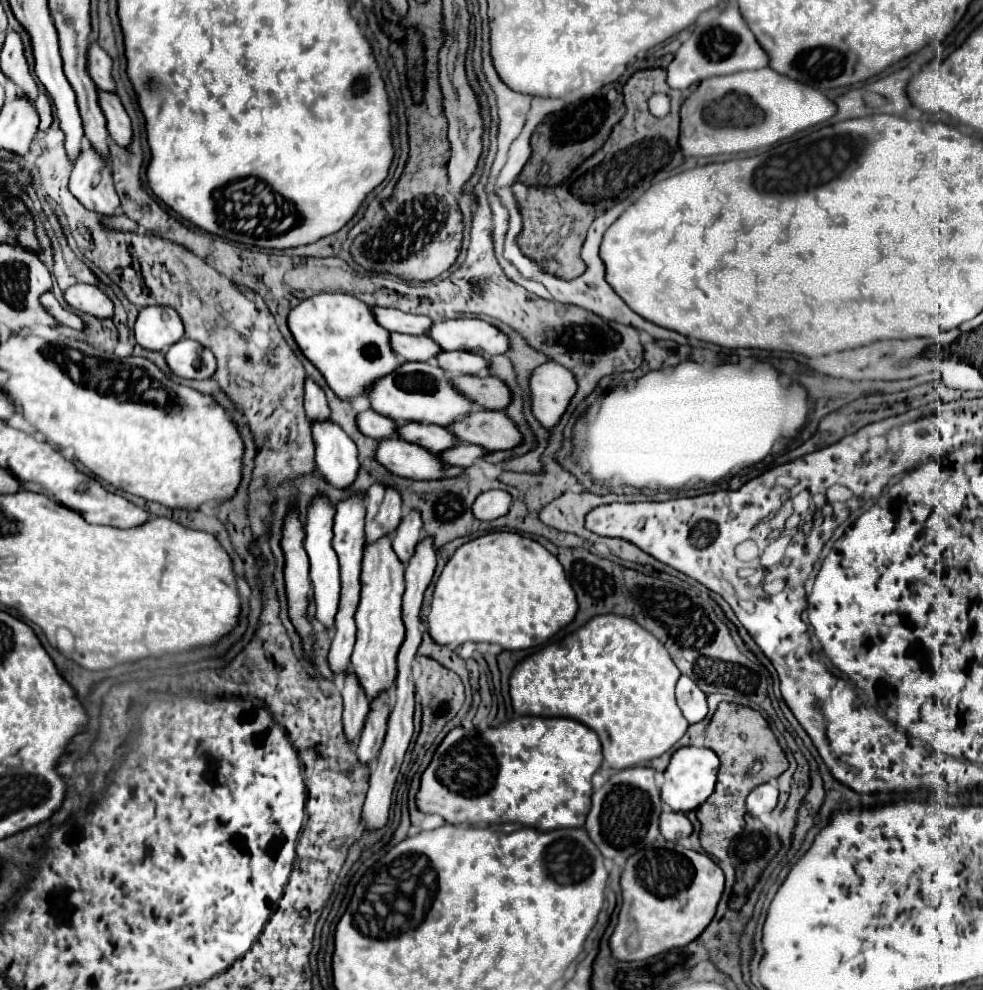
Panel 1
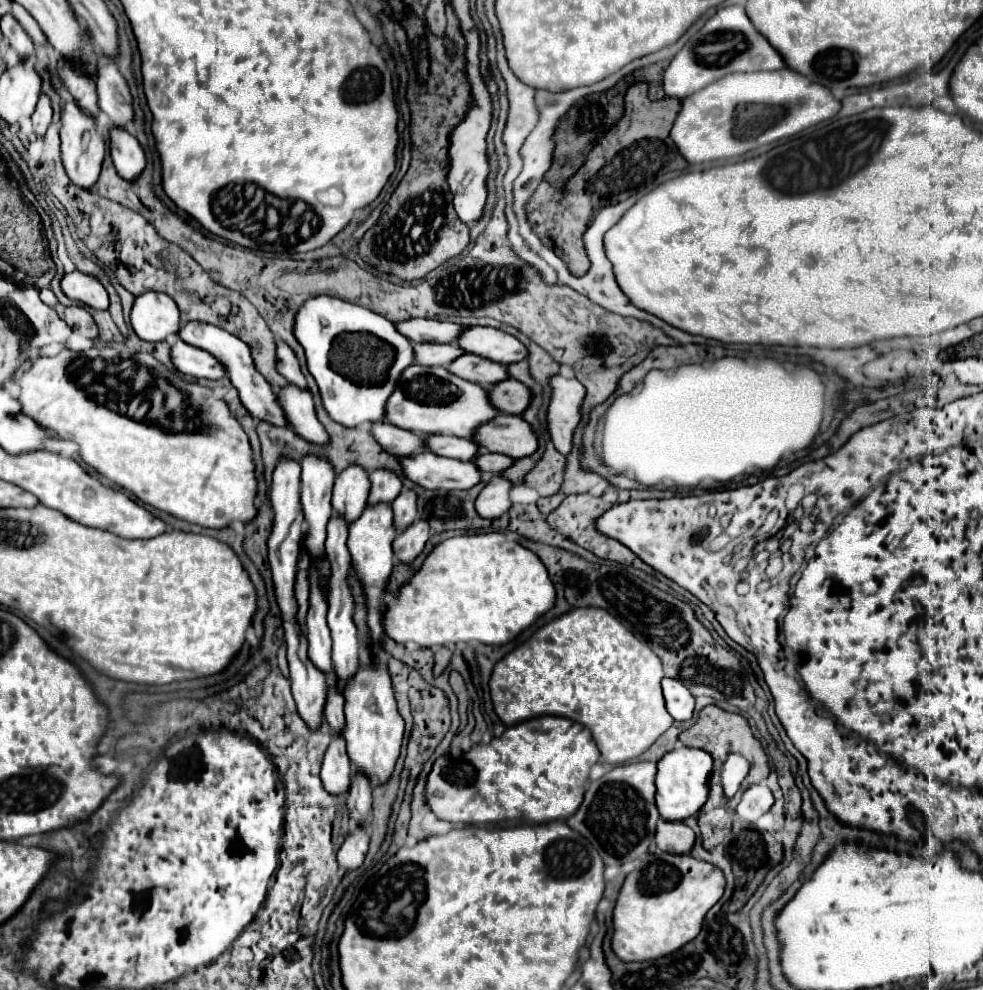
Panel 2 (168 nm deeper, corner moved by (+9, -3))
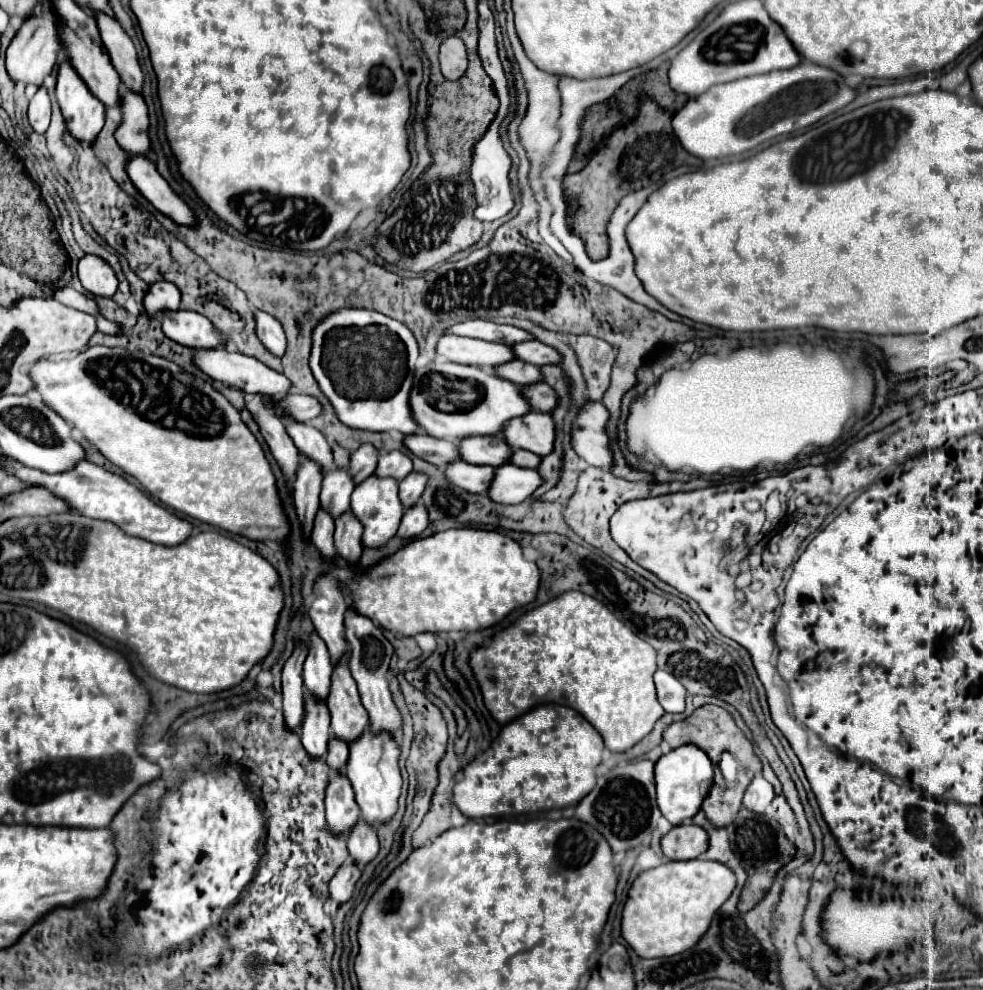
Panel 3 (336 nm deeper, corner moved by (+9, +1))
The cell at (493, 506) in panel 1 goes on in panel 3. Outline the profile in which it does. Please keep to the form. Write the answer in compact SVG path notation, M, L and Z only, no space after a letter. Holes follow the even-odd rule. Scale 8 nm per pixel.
M501 465L495 469L493 485L489 487L489 497L503 505L513 505L529 499L537 487L543 485L543 477L537 469L523 469L517 465Z

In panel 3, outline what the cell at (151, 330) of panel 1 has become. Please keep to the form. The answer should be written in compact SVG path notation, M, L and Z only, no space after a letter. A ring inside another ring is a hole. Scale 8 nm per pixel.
M157 281L151 285L149 293L145 295L143 305L145 309L149 309L149 313L157 315L157 313L163 313L165 309L179 309L179 301L181 301L181 293L175 283Z

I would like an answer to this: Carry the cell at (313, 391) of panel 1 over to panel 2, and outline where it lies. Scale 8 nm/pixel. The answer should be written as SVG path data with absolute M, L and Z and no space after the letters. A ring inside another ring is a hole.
M277 341L277 369L281 369L281 375L295 387L307 391L307 381L305 381L305 375L301 373L301 367L299 367L299 361L297 357L293 355L293 351L283 343L283 341Z

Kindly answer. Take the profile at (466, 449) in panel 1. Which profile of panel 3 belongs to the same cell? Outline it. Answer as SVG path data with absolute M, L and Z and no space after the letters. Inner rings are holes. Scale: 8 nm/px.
M515 449L513 451L513 463L519 467L537 467L541 463L541 457L531 453L531 451L525 451L525 449Z

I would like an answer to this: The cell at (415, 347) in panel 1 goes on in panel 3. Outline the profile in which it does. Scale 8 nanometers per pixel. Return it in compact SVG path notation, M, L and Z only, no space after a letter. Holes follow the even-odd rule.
M459 335L441 337L437 345L437 353L447 361L461 365L475 365L487 371L493 371L495 367L515 359L513 349L505 343L489 343L489 341L469 339Z

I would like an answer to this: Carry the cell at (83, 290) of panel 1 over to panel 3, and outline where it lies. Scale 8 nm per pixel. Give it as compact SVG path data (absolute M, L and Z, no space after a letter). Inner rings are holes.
M85 255L79 261L79 279L85 291L97 297L113 297L119 285L113 267L97 255Z

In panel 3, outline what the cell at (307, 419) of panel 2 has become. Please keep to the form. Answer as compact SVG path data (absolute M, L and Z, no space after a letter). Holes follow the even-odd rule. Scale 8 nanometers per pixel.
M225 349L201 351L195 357L195 363L209 377L213 377L213 379L217 379L217 381L221 381L221 383L225 383L229 387L237 387L237 389L241 389L245 393L265 393L265 395L271 395L271 397L285 397L289 387L291 387L291 381L285 375L269 369L261 361L257 361L253 357L247 357L247 355L241 355L241 353L229 353Z

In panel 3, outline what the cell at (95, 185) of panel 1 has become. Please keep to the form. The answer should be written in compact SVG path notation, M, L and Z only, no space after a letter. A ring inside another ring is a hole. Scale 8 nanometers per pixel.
M63 61L57 71L57 101L69 133L89 147L103 129L105 105L93 97L69 61Z

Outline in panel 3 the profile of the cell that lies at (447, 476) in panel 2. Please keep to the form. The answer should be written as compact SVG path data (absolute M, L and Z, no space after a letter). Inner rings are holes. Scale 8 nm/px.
M457 461L453 465L447 465L447 477L453 481L453 485L469 491L469 493L487 493L495 469L489 465L471 465L465 461Z

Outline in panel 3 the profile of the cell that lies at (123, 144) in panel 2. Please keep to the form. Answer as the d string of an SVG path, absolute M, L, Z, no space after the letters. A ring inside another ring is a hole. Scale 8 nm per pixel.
M129 157L127 173L139 193L151 201L151 205L173 219L179 225L197 227L199 217L193 207L189 207L173 189L171 185L157 173L155 163L147 157Z

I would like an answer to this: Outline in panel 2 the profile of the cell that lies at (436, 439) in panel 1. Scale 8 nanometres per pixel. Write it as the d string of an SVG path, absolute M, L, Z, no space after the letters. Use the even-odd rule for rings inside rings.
M429 435L425 439L425 447L441 457L451 457L459 461L471 461L473 453L477 453L477 445L471 439L461 439L453 435Z

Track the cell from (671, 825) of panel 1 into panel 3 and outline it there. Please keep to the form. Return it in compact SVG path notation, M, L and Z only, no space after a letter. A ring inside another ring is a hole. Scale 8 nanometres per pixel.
M685 823L685 825L673 827L667 835L663 835L661 847L665 857L671 857L671 861L697 859L709 849L709 835L703 827Z

